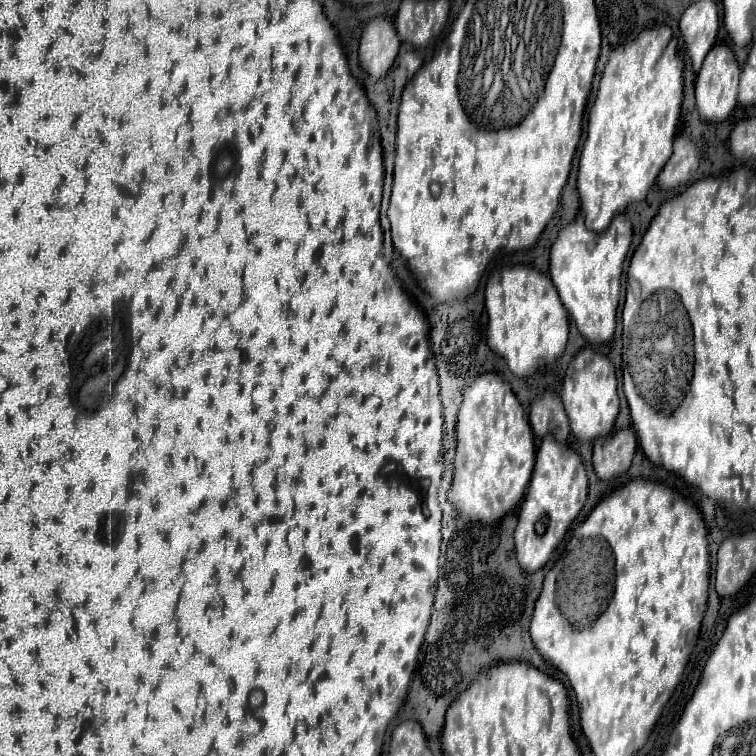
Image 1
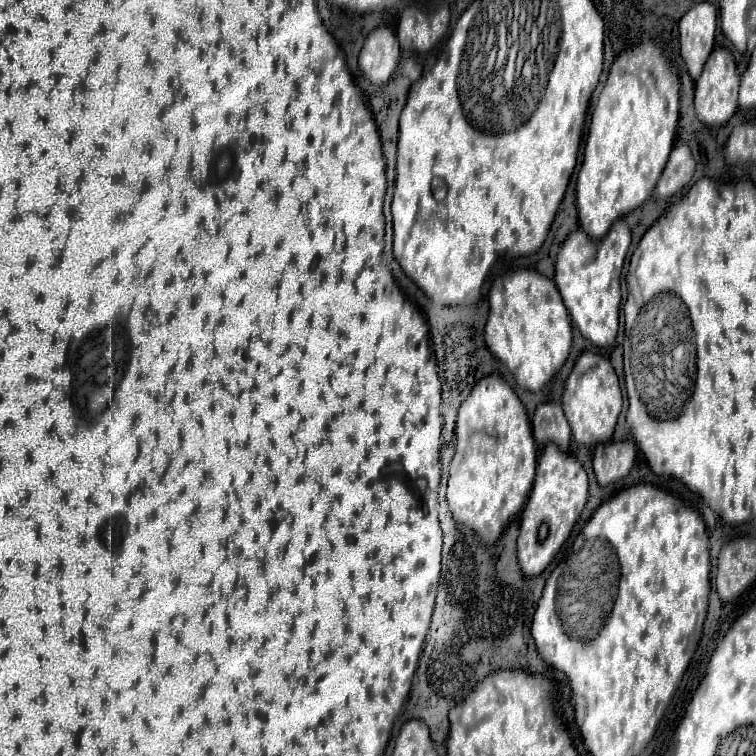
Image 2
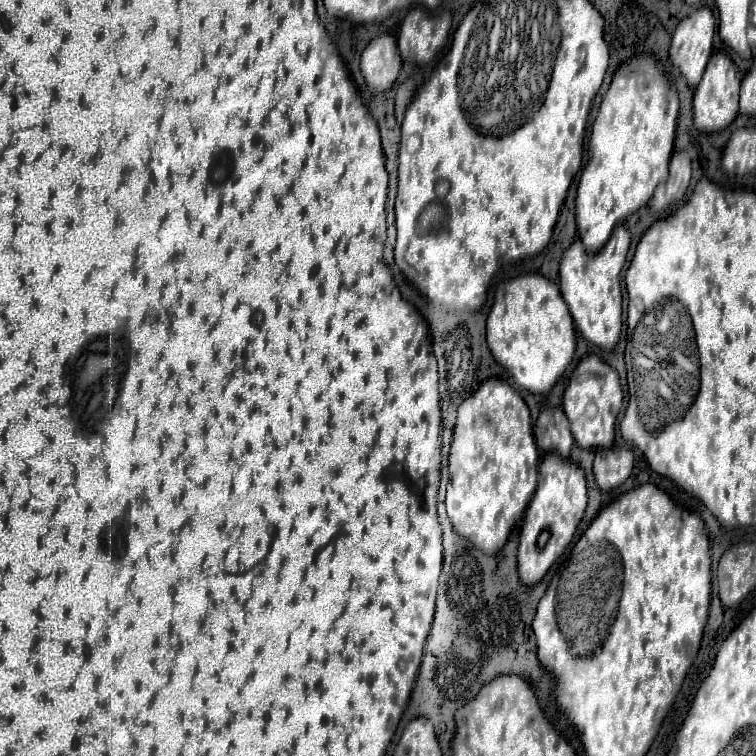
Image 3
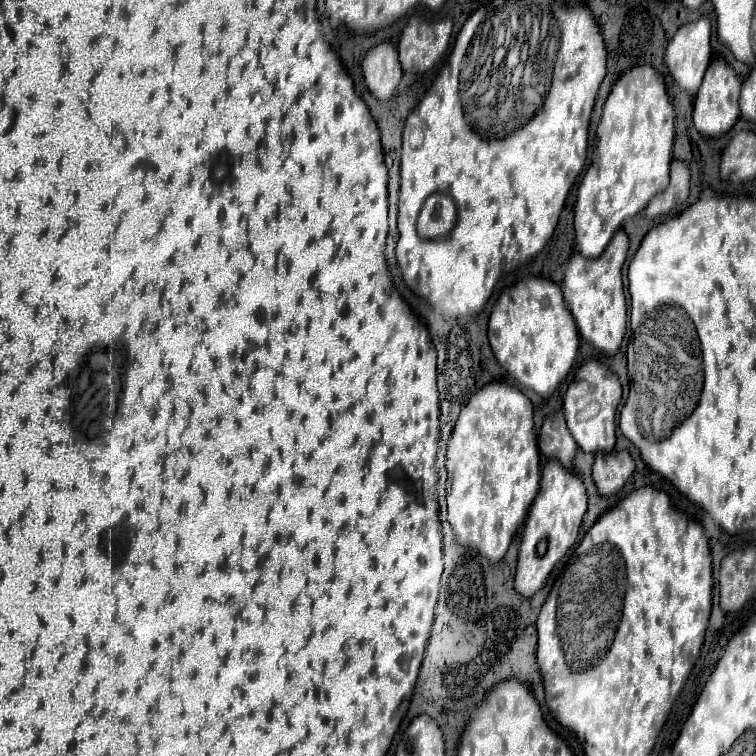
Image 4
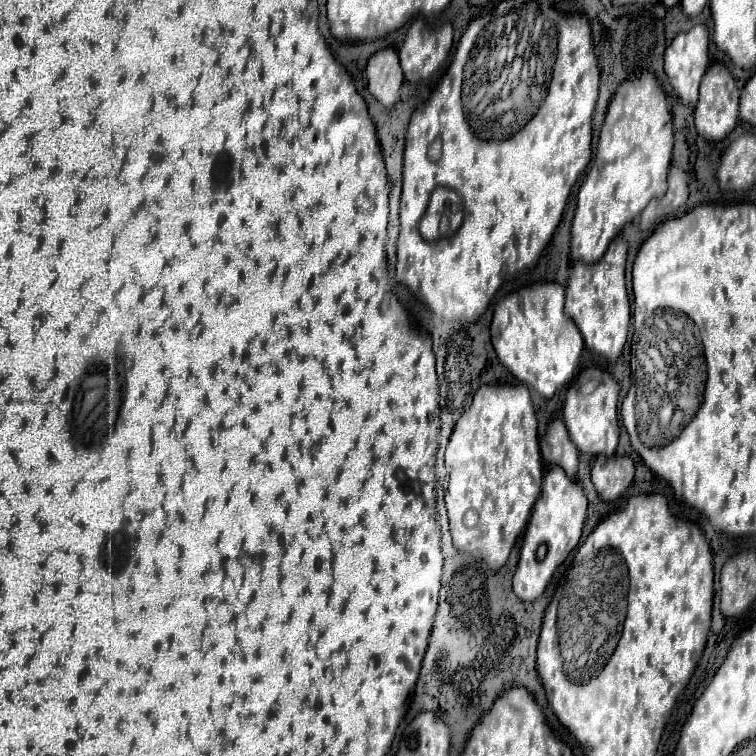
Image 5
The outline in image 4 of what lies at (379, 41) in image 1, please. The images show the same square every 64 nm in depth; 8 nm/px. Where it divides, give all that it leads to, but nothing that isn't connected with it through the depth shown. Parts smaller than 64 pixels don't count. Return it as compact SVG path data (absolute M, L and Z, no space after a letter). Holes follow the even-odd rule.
M386 40L370 48L362 60L362 72L366 86L378 100L392 98L402 78L396 46Z

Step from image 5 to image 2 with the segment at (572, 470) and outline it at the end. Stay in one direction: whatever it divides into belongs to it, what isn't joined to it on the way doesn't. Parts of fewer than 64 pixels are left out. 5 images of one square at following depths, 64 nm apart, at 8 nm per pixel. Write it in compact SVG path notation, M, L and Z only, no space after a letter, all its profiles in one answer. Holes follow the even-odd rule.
M544 402L536 406L532 416L532 432L538 444L554 442L562 452L570 446L570 426L560 402Z

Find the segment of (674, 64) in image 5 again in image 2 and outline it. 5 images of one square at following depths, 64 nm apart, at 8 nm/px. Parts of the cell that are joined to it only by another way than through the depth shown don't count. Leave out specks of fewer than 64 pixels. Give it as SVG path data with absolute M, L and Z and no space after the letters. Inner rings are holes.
M710 2L694 4L678 22L680 56L684 58L690 76L696 80L712 52L716 34L716 8Z

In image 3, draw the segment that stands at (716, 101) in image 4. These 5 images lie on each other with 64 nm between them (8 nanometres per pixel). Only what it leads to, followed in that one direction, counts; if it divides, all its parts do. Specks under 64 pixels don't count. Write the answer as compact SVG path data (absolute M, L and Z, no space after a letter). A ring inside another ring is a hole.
M714 52L710 56L704 76L694 92L694 124L696 124L696 128L704 130L704 132L724 130L738 114L738 90L740 90L740 78L738 78L738 70L732 64L730 56L724 52Z

